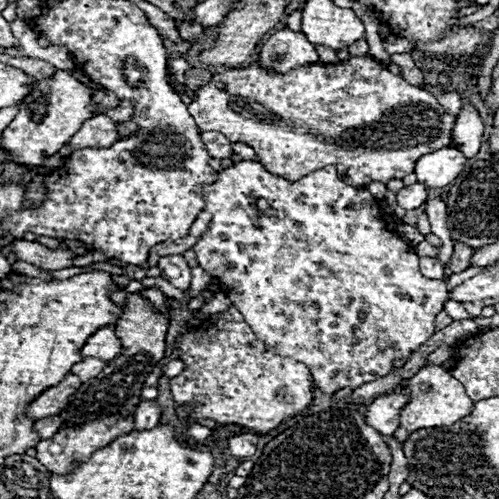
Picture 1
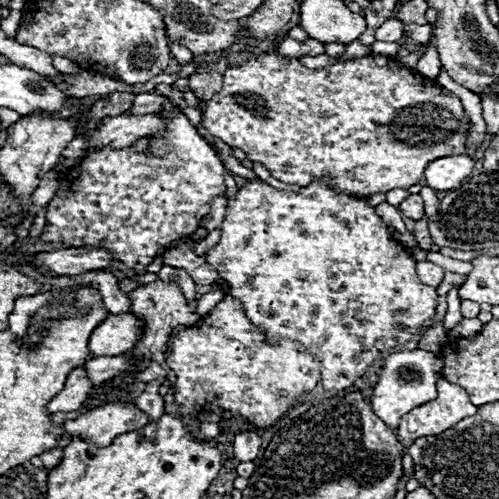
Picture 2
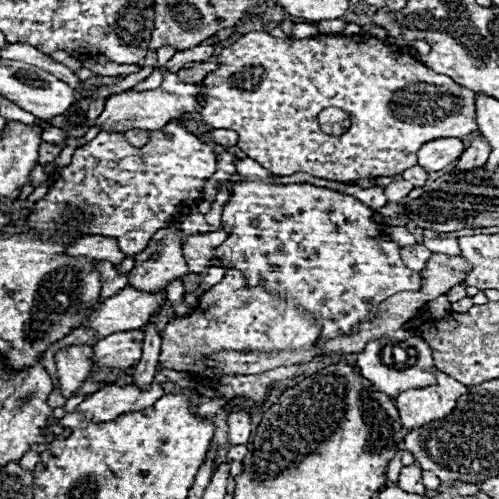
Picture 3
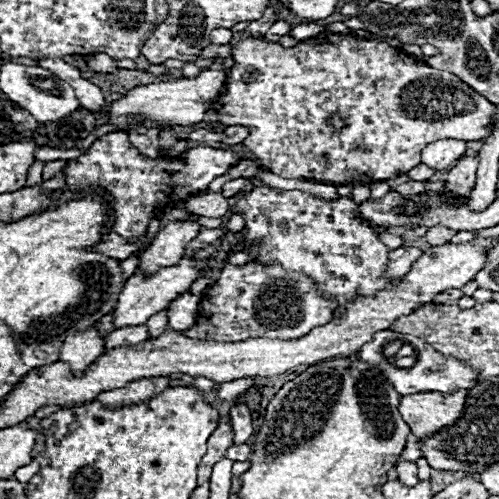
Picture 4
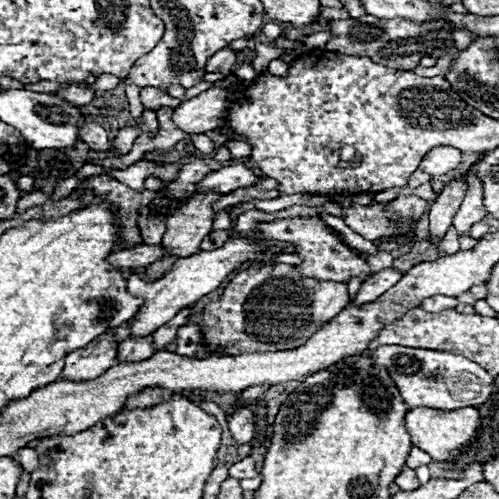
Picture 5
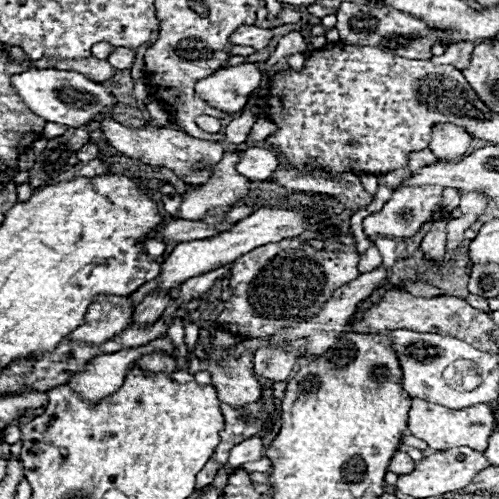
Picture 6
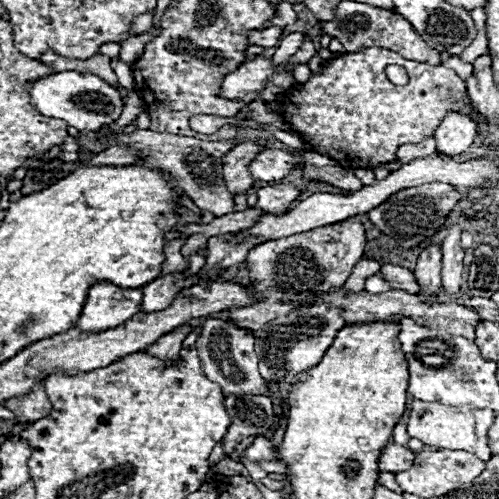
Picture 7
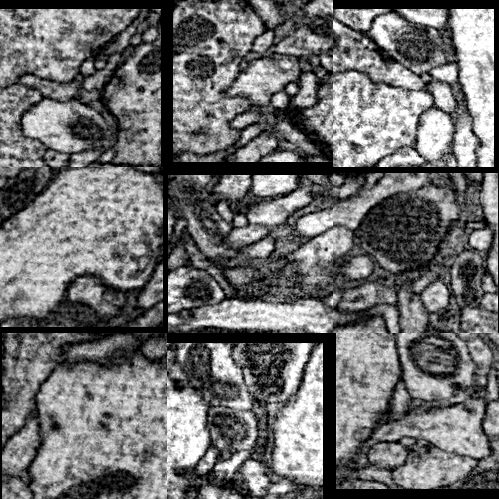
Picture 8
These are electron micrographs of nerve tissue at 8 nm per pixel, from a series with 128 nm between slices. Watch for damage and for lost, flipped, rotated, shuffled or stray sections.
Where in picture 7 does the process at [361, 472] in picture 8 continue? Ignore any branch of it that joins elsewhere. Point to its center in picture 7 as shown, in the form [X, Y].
[387, 480]

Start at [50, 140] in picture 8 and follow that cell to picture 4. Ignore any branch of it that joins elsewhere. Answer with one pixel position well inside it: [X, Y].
[48, 99]

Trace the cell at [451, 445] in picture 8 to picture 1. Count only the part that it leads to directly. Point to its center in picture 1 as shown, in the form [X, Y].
[446, 403]

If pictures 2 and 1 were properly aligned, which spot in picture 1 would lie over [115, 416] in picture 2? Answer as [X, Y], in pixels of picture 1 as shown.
[112, 412]

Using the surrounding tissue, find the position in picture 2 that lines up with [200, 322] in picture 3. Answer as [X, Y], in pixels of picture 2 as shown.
[210, 336]

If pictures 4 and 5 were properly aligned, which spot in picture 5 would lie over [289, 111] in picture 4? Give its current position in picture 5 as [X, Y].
[280, 127]

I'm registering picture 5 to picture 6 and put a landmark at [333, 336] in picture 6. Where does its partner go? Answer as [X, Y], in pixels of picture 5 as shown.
[331, 350]

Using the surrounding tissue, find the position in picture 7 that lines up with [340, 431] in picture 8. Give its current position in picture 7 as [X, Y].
[347, 431]

